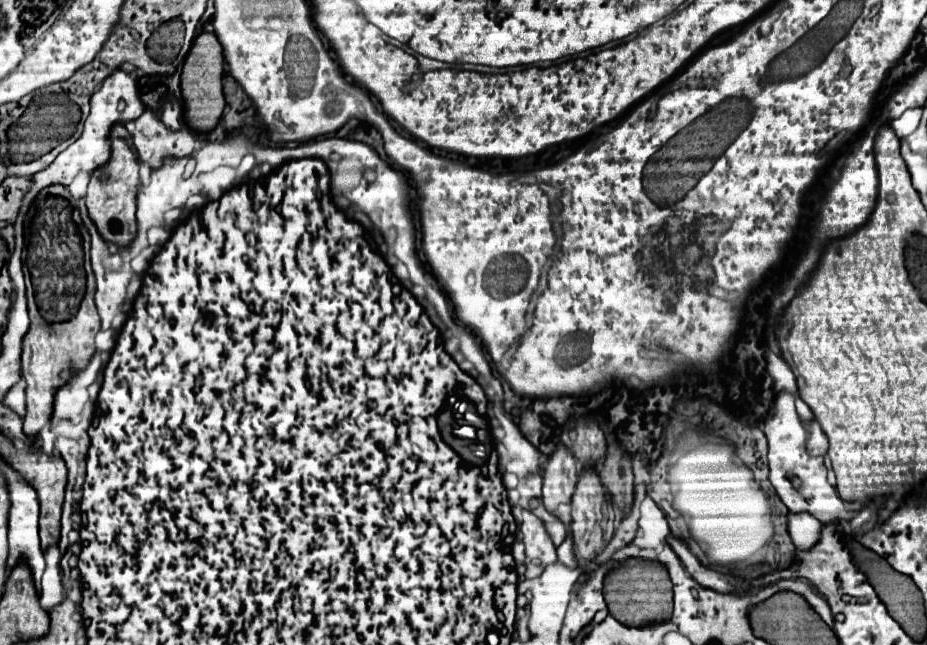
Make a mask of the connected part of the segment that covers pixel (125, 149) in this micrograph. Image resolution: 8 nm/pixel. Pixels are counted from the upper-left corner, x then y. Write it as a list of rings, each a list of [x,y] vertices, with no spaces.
[[[112,136],[110,142],[112,142],[110,160],[106,162],[106,166],[98,168],[92,174],[88,184],[88,194],[86,194],[86,206],[102,238],[116,242],[120,246],[126,246],[136,234],[136,200],[134,198],[136,198],[136,188],[140,184],[140,176],[138,176],[140,158],[126,138]]]

